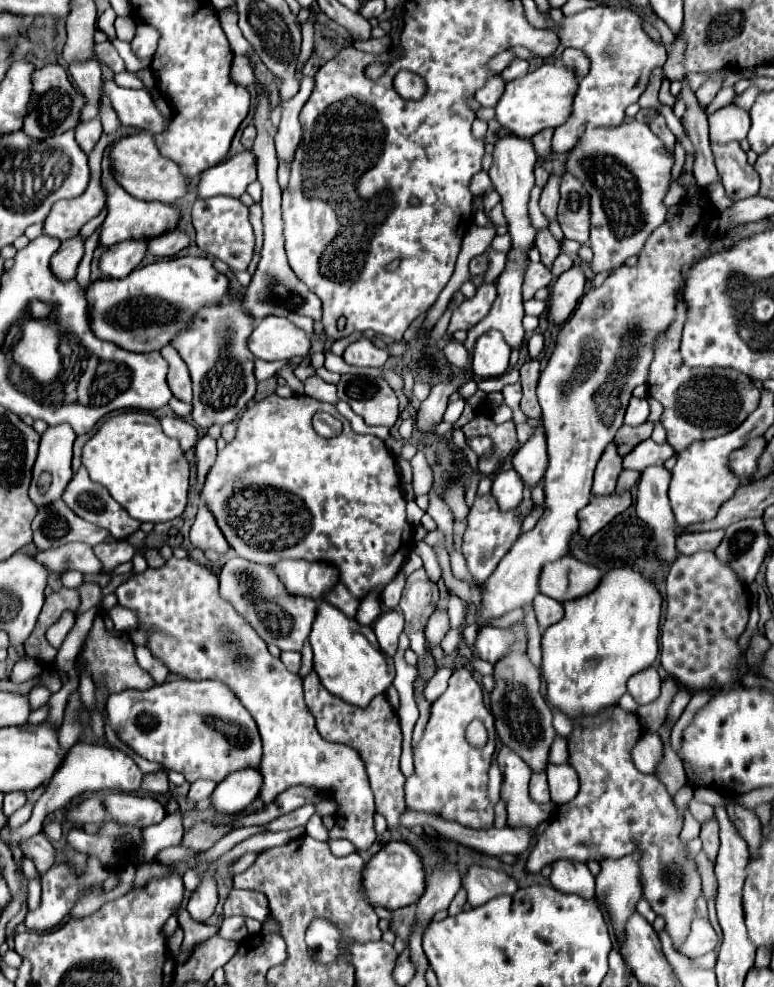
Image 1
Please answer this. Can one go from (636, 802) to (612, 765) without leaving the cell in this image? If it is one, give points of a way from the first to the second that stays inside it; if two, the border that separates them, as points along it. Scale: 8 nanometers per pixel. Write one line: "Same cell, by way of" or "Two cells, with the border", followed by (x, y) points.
Same cell, by way of (634, 797)

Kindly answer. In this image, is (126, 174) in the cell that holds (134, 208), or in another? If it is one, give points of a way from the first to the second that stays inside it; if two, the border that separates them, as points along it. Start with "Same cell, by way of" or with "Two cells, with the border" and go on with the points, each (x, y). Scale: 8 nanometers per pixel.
Two cells, with the border (116, 144), (111, 149), (110, 158), (115, 177), (125, 188), (125, 191), (143, 201), (160, 201), (174, 204)

